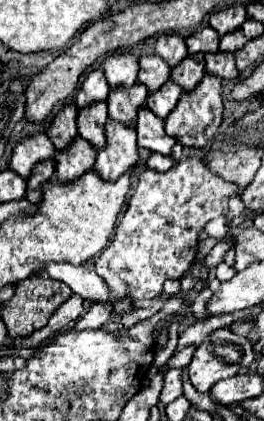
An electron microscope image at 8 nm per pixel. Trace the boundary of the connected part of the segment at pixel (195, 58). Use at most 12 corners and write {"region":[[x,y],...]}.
{"region":[[189,55],[173,67],[171,81],[193,91],[205,77],[205,57]]}

